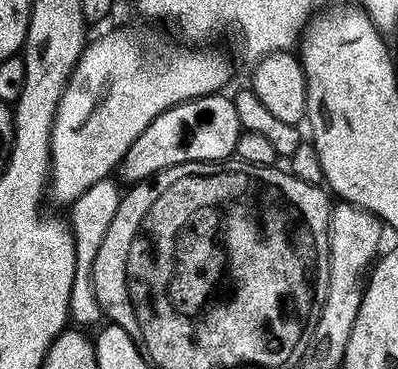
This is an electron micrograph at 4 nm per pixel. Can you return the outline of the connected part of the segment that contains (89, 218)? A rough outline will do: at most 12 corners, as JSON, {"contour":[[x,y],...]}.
{"contour":[[107,178],[69,207],[77,255],[70,295],[75,325],[101,321],[91,266],[121,189]]}

